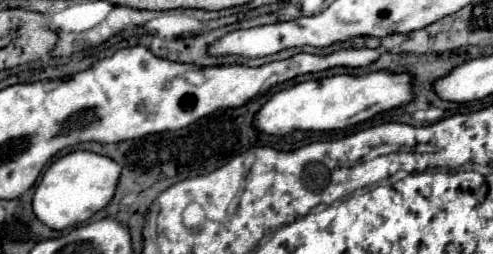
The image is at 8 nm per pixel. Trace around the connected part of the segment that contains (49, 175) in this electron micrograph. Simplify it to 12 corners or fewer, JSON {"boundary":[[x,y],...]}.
{"boundary":[[90,150],[44,172],[32,200],[52,230],[114,198],[122,166]]}

